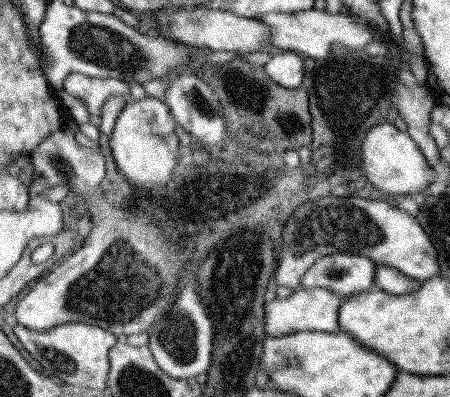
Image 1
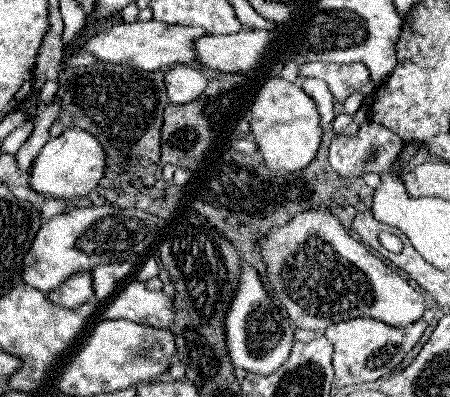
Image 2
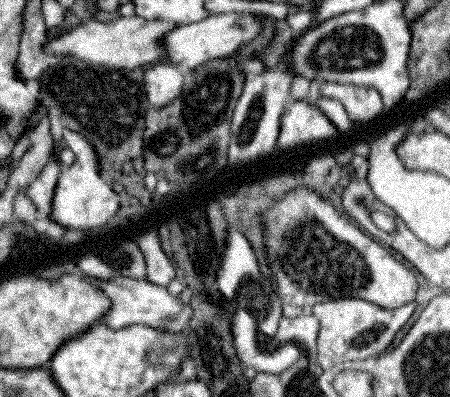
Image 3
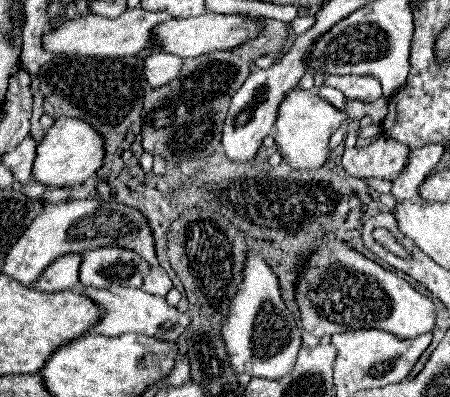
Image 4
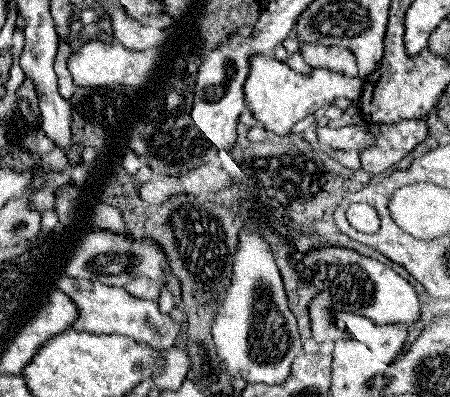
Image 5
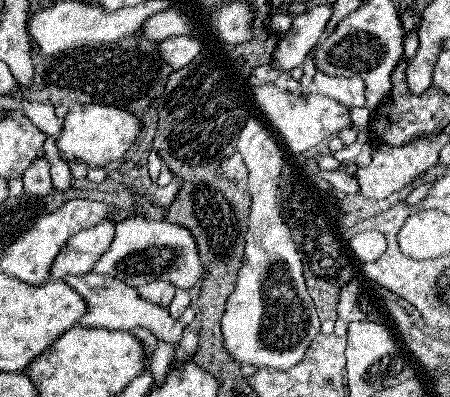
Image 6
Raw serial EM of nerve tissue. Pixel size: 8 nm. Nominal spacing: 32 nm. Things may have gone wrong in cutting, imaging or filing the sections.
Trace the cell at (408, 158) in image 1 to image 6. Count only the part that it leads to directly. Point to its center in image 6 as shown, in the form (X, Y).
(99, 133)

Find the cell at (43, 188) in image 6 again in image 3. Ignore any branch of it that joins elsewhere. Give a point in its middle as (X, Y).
(42, 190)

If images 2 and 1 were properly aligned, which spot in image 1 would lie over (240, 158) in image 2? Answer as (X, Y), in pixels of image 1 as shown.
(190, 171)

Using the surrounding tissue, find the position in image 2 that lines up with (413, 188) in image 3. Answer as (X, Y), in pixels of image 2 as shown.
(417, 209)

